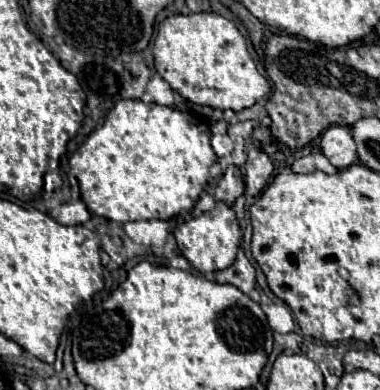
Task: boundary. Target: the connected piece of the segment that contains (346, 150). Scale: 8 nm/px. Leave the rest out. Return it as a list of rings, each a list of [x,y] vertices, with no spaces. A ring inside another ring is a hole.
[[[330,126],[322,134],[322,152],[324,156],[338,168],[348,168],[356,162],[356,144],[350,128],[346,126]]]

